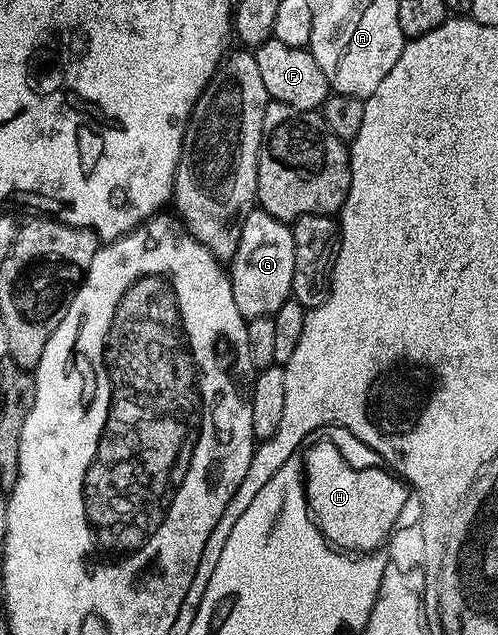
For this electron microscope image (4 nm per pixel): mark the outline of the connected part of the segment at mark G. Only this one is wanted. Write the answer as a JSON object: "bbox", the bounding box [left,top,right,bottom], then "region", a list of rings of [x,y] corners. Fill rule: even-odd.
{"bbox":[230,209,294,321],"region":[[[254,209],[246,218],[238,237],[238,249],[230,261],[230,278],[234,305],[238,305],[238,313],[249,321],[254,318],[266,318],[276,314],[288,299],[292,298],[292,282],[294,281],[294,237],[291,226],[283,219],[276,219],[262,209]]]}

